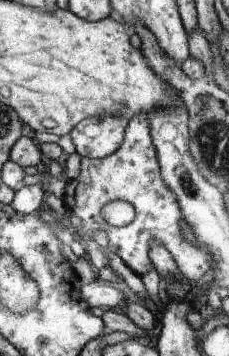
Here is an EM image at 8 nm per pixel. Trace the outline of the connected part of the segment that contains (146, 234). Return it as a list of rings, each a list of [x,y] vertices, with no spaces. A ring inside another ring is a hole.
[[[141,112],[130,120],[125,142],[113,155],[103,159],[81,157],[80,176],[68,182],[62,199],[71,214],[78,216],[82,222],[78,234],[88,242],[93,240],[92,234],[96,234],[96,230],[103,230],[107,234],[108,247],[123,258],[138,276],[154,267],[149,252],[151,242],[156,239],[168,247],[186,278],[209,280],[213,268],[211,254],[198,244],[192,246],[182,236],[182,222],[185,218],[177,194],[174,194],[162,176],[149,115]],[[115,200],[125,200],[135,206],[136,216],[132,224],[115,227],[103,217],[103,208]]]

